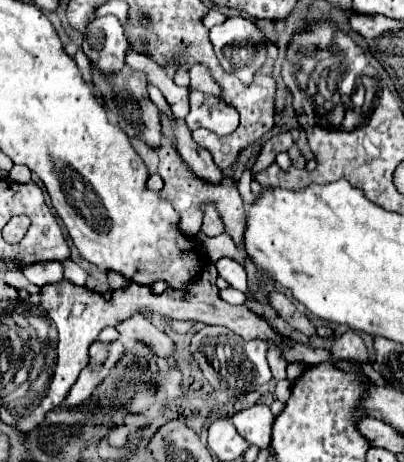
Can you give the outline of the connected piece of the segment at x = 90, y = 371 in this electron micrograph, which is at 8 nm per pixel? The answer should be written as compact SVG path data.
M96 341L96 343L92 343L90 363L88 363L88 367L84 367L84 371L80 373L80 379L74 383L66 401L60 407L74 407L74 405L88 401L94 387L102 379L108 377L108 373L116 365L116 361L122 357L122 353L124 353L124 345L120 341L112 341L112 343Z

